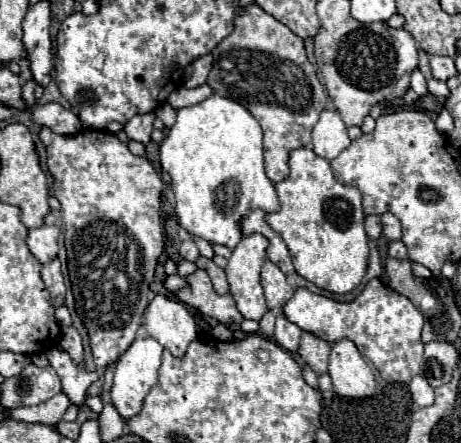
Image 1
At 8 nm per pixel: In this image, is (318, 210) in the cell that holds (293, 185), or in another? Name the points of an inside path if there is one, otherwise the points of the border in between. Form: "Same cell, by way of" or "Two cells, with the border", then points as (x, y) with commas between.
Same cell, by way of (303, 183)

